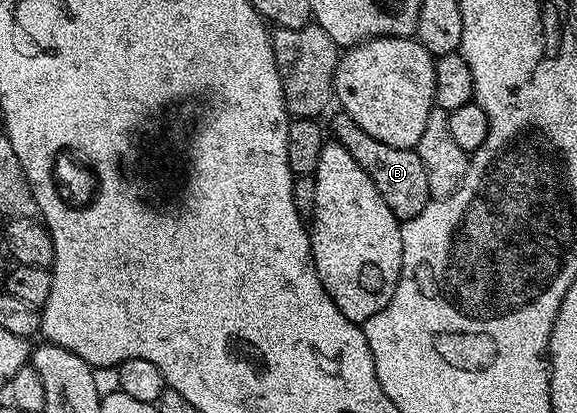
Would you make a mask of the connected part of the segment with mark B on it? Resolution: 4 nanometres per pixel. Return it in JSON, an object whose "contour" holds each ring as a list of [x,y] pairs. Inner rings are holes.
{"contour":[[[338,110],[335,113],[330,120],[330,128],[334,131],[333,139],[336,143],[344,146],[344,150],[348,150],[348,154],[352,154],[356,162],[360,162],[360,170],[364,170],[364,174],[372,178],[372,186],[380,190],[380,198],[388,202],[388,210],[392,210],[398,221],[405,222],[416,218],[416,214],[420,214],[420,210],[424,210],[424,206],[432,199],[428,172],[424,170],[417,151],[412,148],[388,146],[388,142],[380,142],[372,138],[372,134],[364,134],[364,130],[360,130],[360,126],[352,122],[347,112]]]}

